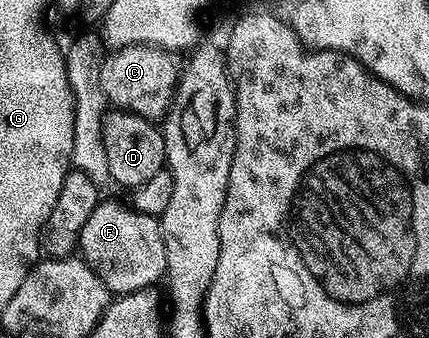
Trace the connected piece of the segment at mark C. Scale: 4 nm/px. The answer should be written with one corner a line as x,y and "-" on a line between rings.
135,44
129,48
117,48
104,61
103,86
109,101
117,109
136,112
156,122
167,113
176,99
176,86
180,83
182,64
166,48
154,48
150,44

